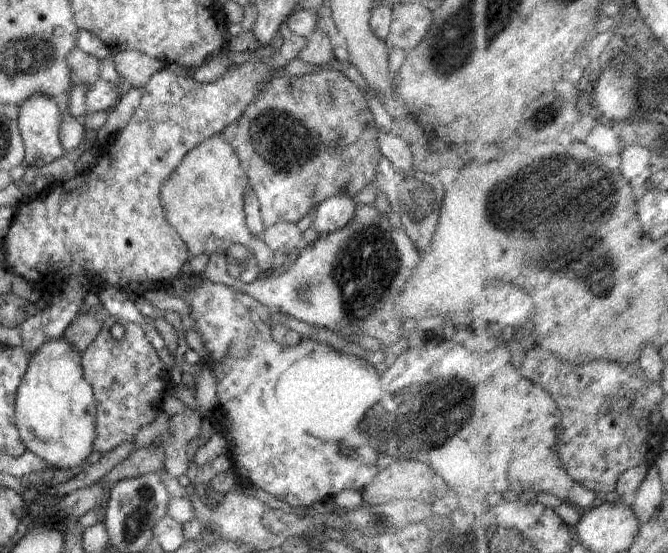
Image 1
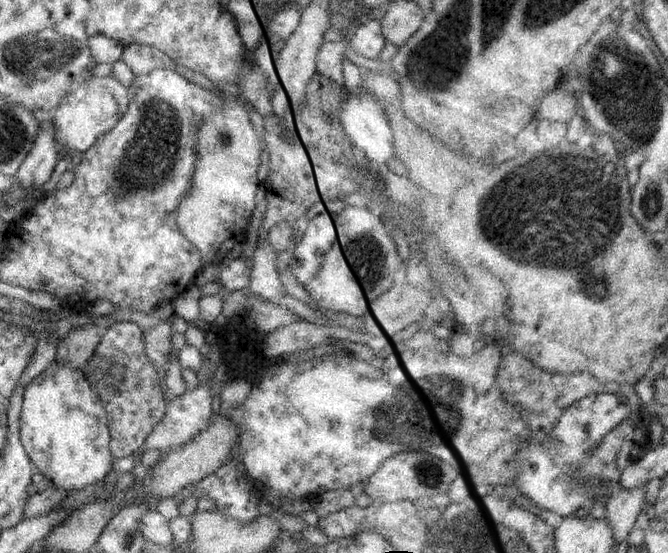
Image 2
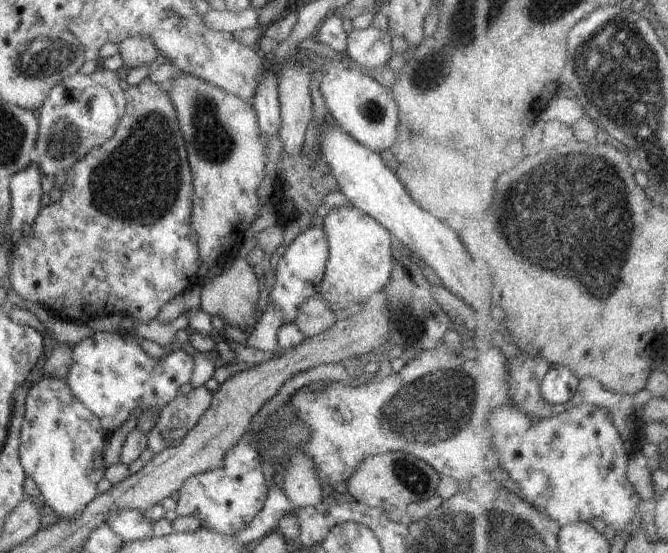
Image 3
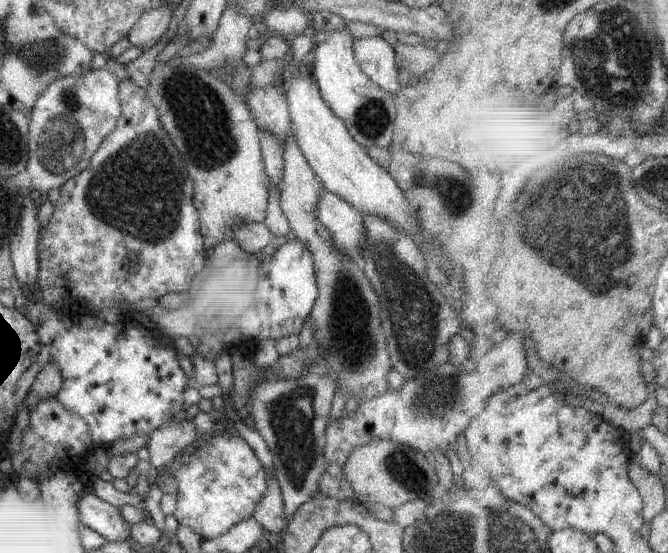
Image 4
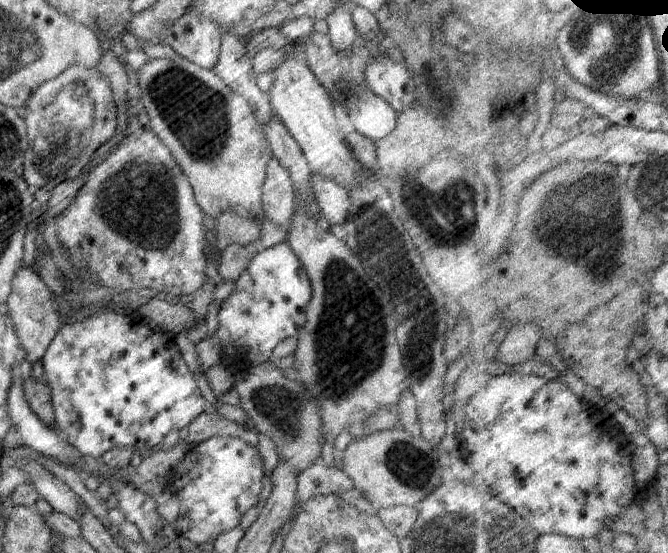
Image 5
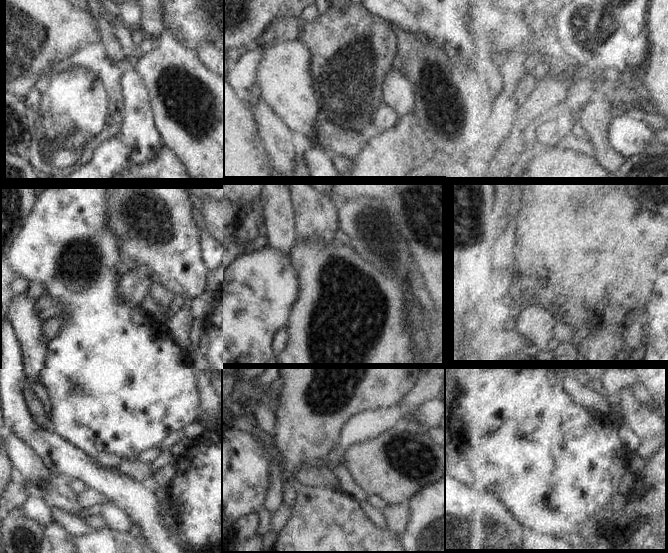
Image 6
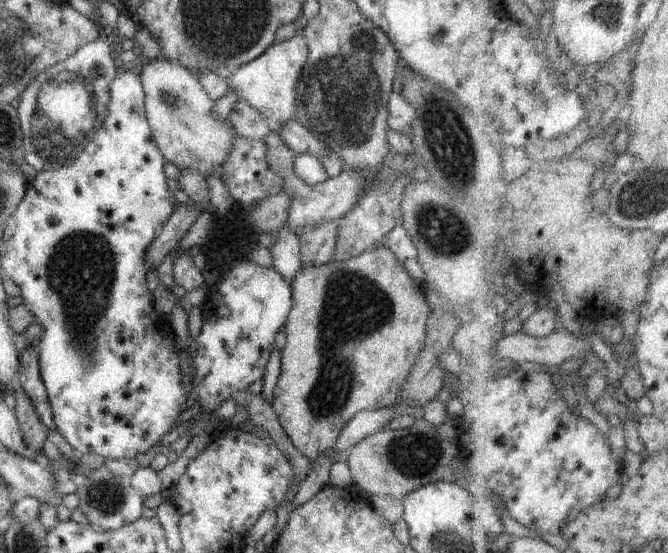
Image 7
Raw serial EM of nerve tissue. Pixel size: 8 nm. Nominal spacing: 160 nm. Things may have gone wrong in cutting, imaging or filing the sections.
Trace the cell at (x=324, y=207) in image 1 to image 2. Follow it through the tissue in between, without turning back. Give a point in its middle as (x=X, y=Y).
(x=320, y=232)

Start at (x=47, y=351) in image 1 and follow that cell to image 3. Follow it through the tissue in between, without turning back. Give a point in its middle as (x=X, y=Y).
(x=62, y=444)

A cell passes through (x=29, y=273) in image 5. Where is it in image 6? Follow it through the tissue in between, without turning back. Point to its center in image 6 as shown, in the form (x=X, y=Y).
(x=22, y=314)

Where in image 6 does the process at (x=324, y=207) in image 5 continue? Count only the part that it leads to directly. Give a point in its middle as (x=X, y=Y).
(x=318, y=162)

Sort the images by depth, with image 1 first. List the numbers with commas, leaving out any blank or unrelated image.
1, 2, 3, 4, 5, 6, 7

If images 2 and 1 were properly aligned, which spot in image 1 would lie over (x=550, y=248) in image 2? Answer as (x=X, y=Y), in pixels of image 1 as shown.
(x=556, y=245)

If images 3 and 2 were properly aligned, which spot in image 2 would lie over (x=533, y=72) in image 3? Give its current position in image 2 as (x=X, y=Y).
(x=529, y=74)

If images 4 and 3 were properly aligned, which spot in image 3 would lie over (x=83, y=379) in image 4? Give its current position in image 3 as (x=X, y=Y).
(x=83, y=379)

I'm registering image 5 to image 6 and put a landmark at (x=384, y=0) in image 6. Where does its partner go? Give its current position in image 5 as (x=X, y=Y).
(x=383, y=9)

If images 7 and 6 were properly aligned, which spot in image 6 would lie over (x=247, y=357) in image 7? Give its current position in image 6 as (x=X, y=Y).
(x=243, y=351)

